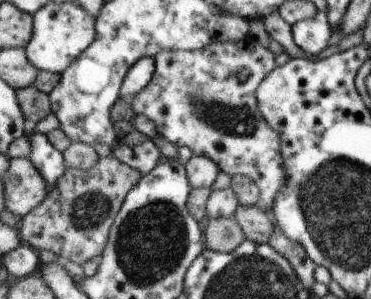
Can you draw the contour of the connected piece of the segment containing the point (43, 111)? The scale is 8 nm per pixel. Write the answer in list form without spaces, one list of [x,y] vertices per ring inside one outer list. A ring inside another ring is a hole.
[[[29,86],[23,90],[16,90],[27,119],[27,132],[31,133],[36,125],[52,112],[50,94],[41,91],[37,86]]]

